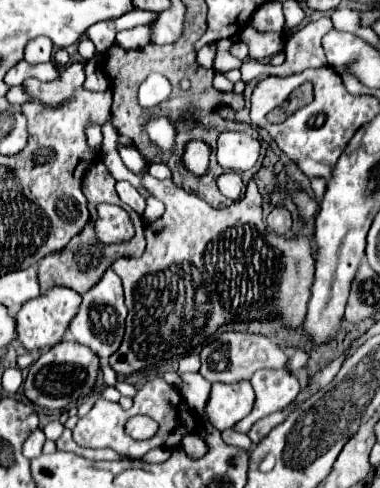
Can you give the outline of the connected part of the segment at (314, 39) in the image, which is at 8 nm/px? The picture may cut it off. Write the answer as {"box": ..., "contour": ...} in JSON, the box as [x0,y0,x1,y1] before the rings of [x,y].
{"box":[241,16,333,82],"contour":[[[329,16],[319,18],[311,24],[307,24],[301,30],[287,32],[287,42],[285,42],[285,62],[281,66],[271,66],[262,64],[253,59],[246,59],[241,66],[241,79],[249,82],[259,76],[277,76],[277,78],[289,78],[293,74],[299,74],[307,68],[323,68],[325,54],[321,40],[323,36],[333,28],[333,22]]]}

